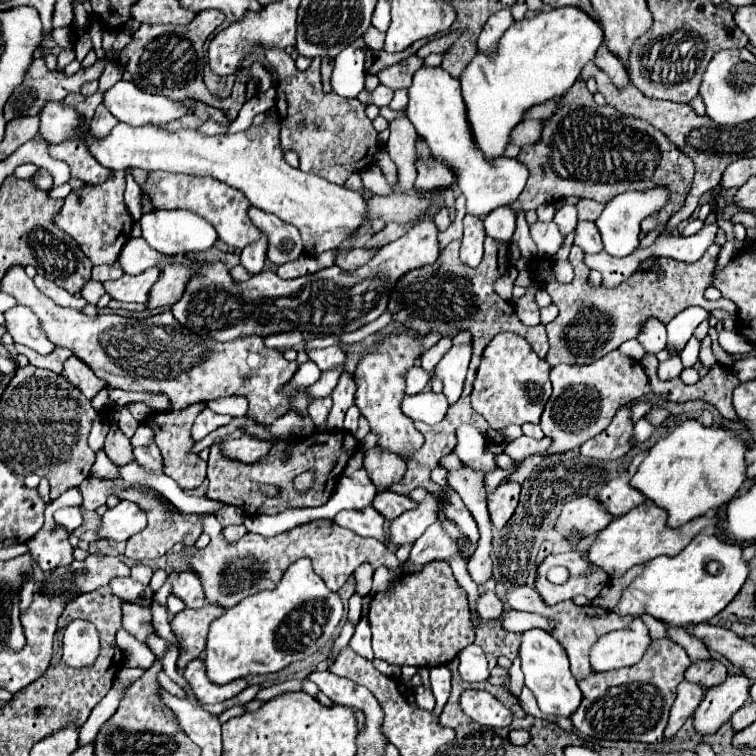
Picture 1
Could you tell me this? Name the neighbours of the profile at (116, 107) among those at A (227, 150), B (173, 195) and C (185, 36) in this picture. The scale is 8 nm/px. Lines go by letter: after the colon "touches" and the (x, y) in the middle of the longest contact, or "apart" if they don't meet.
A: touches (137, 126)
B: apart
C: touches (154, 93)

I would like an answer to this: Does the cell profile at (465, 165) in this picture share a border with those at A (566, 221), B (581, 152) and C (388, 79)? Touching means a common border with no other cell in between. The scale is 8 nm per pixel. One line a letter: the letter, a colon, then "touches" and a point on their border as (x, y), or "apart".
A: apart
B: touches (525, 182)
C: touches (412, 77)

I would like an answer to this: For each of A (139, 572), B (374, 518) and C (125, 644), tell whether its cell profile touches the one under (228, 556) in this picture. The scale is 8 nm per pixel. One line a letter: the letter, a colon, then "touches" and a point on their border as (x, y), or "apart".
A: apart
B: touches (358, 534)
C: apart

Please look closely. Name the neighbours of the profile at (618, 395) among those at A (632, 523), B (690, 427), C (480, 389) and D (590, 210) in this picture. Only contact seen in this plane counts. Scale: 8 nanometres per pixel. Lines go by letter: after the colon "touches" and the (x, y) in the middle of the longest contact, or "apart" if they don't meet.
A: apart
B: apart
C: touches (550, 395)
D: apart

